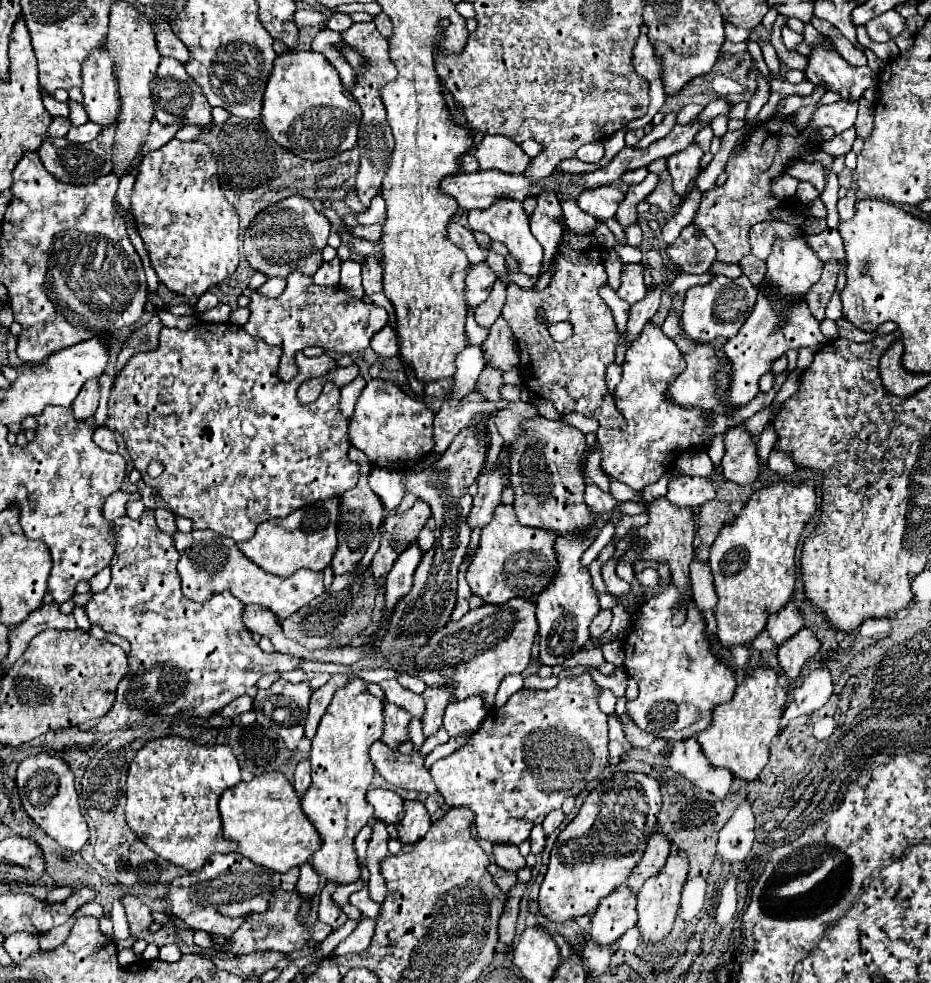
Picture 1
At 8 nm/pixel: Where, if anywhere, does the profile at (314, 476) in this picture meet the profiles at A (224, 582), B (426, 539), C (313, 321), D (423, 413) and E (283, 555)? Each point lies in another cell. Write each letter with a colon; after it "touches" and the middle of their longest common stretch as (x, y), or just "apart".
A: touches (218, 532)
B: apart
C: touches (261, 338)
D: touches (348, 434)
E: touches (286, 515)

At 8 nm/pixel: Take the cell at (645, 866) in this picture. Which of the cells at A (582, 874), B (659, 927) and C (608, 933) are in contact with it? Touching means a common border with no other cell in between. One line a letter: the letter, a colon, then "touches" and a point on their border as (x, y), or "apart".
A: touches (641, 856)
B: touches (656, 873)
C: touches (630, 887)

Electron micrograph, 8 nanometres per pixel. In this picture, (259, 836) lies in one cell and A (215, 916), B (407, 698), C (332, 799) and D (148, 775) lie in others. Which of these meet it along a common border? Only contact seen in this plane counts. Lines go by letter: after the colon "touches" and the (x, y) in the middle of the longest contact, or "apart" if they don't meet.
A: touches (263, 866)
B: apart
C: touches (313, 827)
D: touches (221, 818)

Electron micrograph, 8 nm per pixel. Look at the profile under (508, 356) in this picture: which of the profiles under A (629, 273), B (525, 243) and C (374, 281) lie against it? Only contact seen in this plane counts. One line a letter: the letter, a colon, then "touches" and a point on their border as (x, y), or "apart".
A: apart
B: apart
C: apart

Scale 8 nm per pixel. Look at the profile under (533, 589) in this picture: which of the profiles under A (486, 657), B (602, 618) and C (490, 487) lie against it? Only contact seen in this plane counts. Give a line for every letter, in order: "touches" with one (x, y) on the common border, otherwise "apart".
A: touches (510, 599)
B: apart
C: touches (492, 515)

